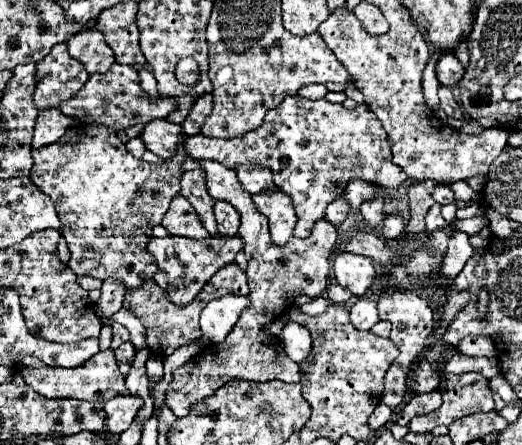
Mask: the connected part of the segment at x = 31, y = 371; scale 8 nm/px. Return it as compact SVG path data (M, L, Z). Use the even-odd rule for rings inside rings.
M113 350L97 352L93 358L89 358L89 362L75 368L45 366L45 362L33 356L25 356L17 368L23 374L23 380L45 398L77 398L89 402L105 402L109 398L115 398L117 394L129 394L129 390L125 388L125 378L117 368Z

